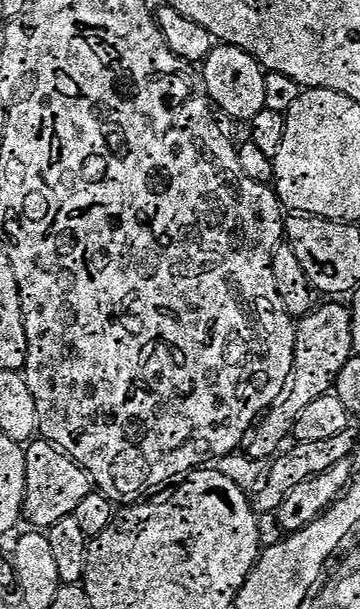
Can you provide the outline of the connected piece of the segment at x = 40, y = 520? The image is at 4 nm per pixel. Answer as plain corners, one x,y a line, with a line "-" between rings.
35,440
26,447
25,460
25,500
23,512
32,527
47,532
59,521
72,517
75,509
93,493
91,478
77,463
63,451
49,442

